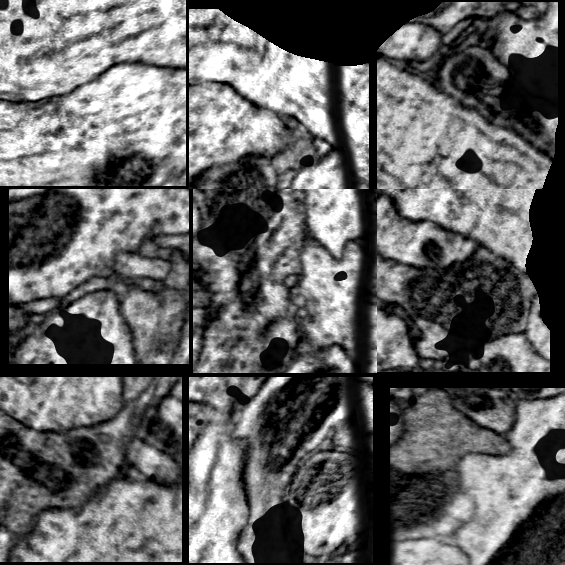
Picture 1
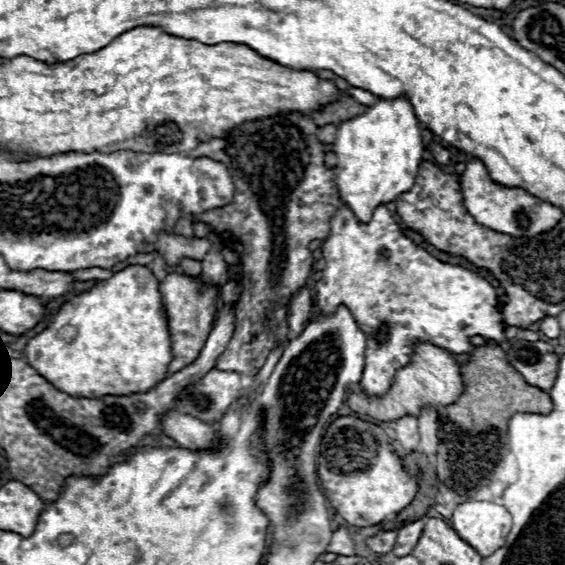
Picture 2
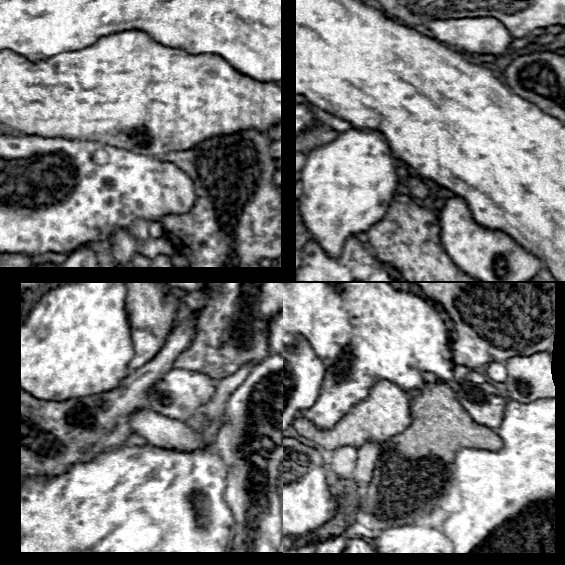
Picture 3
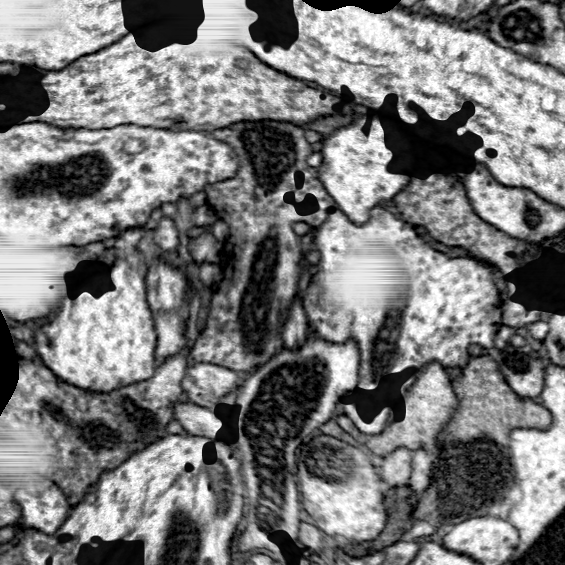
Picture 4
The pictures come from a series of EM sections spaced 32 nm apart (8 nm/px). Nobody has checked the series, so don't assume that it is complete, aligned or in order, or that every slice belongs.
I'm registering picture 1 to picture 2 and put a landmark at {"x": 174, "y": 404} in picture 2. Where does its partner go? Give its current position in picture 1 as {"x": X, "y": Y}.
{"x": 138, "y": 436}

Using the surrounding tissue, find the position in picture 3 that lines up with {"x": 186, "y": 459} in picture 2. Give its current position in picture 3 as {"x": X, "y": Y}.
{"x": 153, "y": 452}

